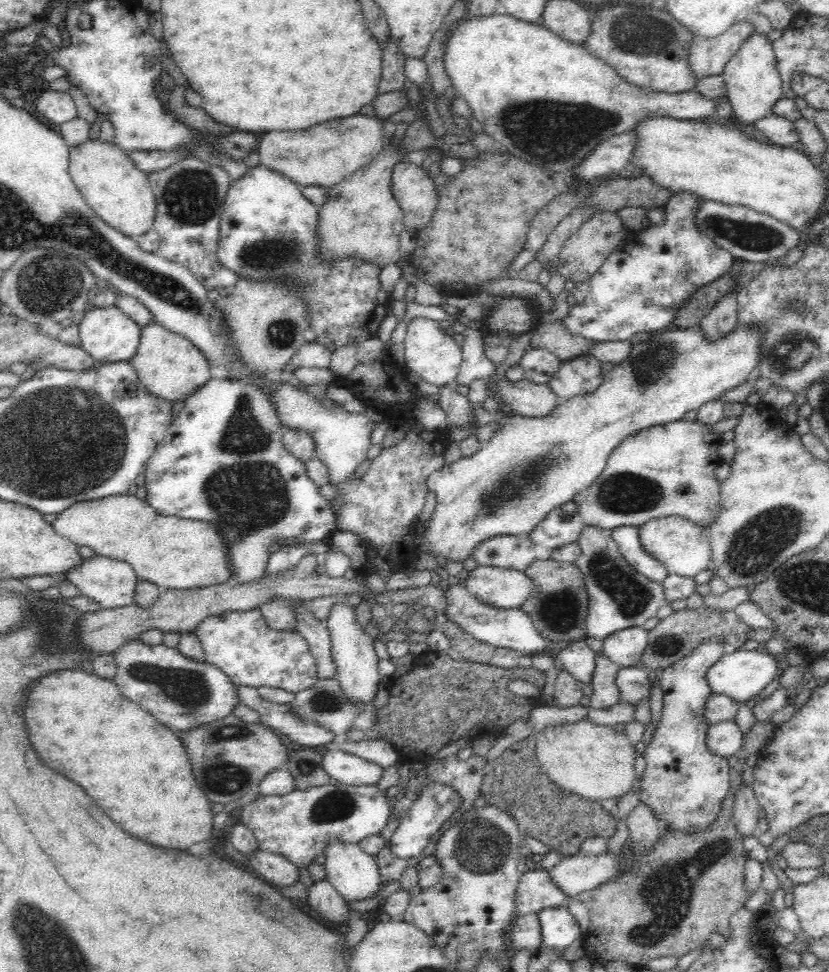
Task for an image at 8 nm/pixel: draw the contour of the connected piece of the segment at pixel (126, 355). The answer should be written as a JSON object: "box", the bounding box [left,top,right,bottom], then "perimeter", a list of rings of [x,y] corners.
{"box":[78,305,141,362],"perimeter":[[[116,305],[106,308],[92,307],[84,312],[84,318],[78,324],[81,348],[97,362],[128,361],[136,353],[141,326],[126,316]]]}

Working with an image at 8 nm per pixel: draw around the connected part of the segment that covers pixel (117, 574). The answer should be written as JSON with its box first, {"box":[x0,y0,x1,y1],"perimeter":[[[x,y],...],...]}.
{"box":[64,554,137,608],"perimeter":[[[95,554],[90,558],[82,559],[78,566],[66,570],[64,576],[66,576],[66,580],[78,588],[78,593],[96,601],[101,608],[118,608],[133,603],[137,578],[132,566],[122,560],[114,560],[108,556]]]}

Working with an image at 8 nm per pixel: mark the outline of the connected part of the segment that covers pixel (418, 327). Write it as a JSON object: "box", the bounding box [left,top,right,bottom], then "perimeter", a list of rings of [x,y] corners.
{"box":[403,317,463,387],"perimeter":[[[423,317],[412,319],[407,323],[406,339],[403,345],[405,349],[404,366],[407,372],[416,372],[426,382],[438,387],[455,383],[463,359],[462,347],[456,344],[454,339],[438,325],[438,322]]]}

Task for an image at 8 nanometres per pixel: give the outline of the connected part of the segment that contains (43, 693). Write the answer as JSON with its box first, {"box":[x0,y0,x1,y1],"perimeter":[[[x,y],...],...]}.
{"box":[24,669,213,850],"perimeter":[[[66,669],[60,670],[60,672],[52,672],[50,676],[44,676],[40,678],[28,692],[26,696],[26,712],[24,712],[24,722],[26,722],[26,728],[28,728],[28,734],[30,734],[30,744],[34,746],[34,750],[38,752],[38,756],[42,758],[42,762],[46,766],[50,766],[54,772],[60,772],[62,776],[66,776],[68,780],[80,784],[86,794],[90,794],[90,798],[94,800],[94,804],[98,804],[120,828],[124,828],[128,834],[136,836],[136,838],[142,838],[150,844],[156,844],[156,846],[164,846],[164,848],[178,848],[178,850],[186,850],[190,848],[192,844],[202,842],[210,838],[213,824],[213,813],[210,809],[212,803],[208,801],[208,798],[204,796],[204,792],[196,786],[194,782],[194,776],[192,776],[192,768],[190,768],[190,762],[188,762],[188,756],[182,742],[180,742],[180,736],[177,733],[170,732],[168,727],[159,724],[155,718],[152,718],[148,712],[143,708],[138,707],[134,702],[125,698],[115,684],[115,681],[106,680],[96,676],[93,673],[86,673],[85,671],[78,669]]]}

